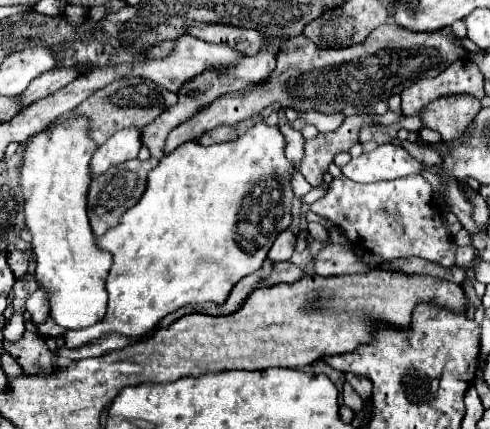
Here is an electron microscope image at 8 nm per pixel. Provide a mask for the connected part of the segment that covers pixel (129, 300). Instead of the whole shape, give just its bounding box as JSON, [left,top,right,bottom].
[36,123,296,349]

